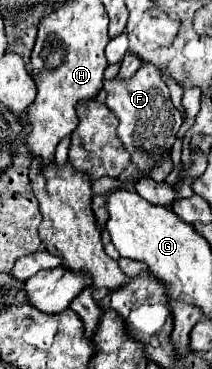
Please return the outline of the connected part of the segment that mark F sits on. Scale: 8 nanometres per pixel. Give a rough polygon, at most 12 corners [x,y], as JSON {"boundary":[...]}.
{"boundary":[[152,63],[103,82],[139,172],[171,152],[181,112]]}

